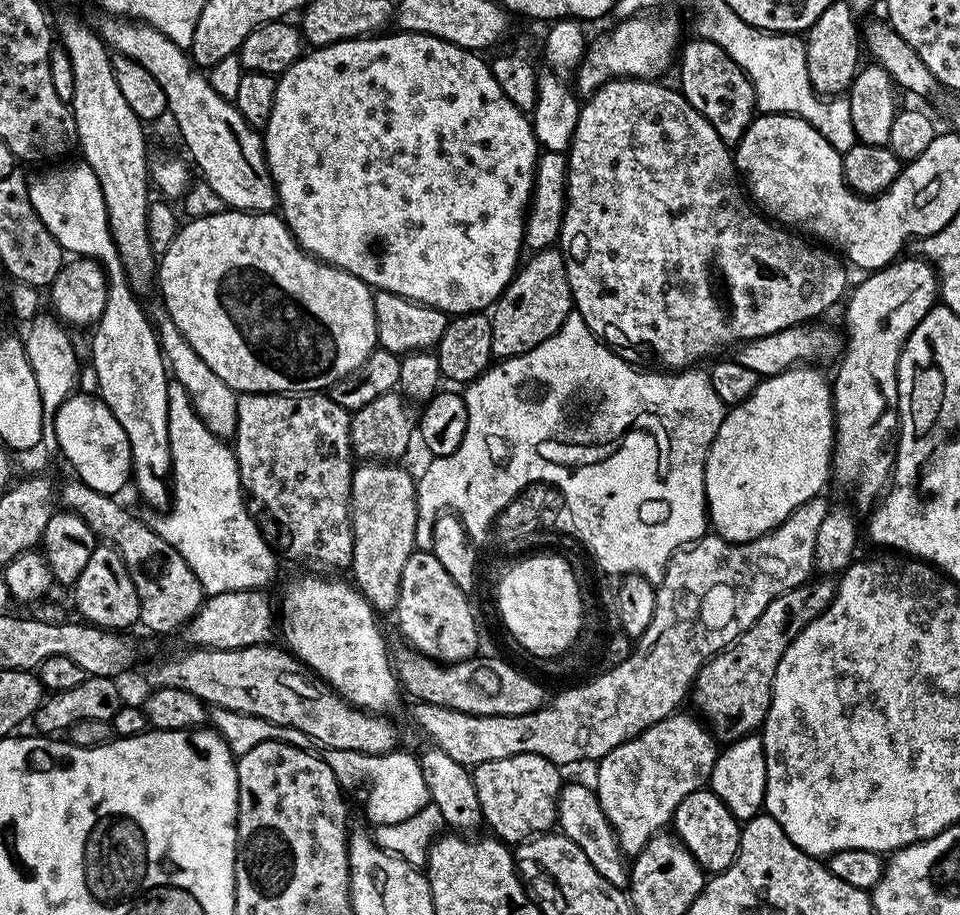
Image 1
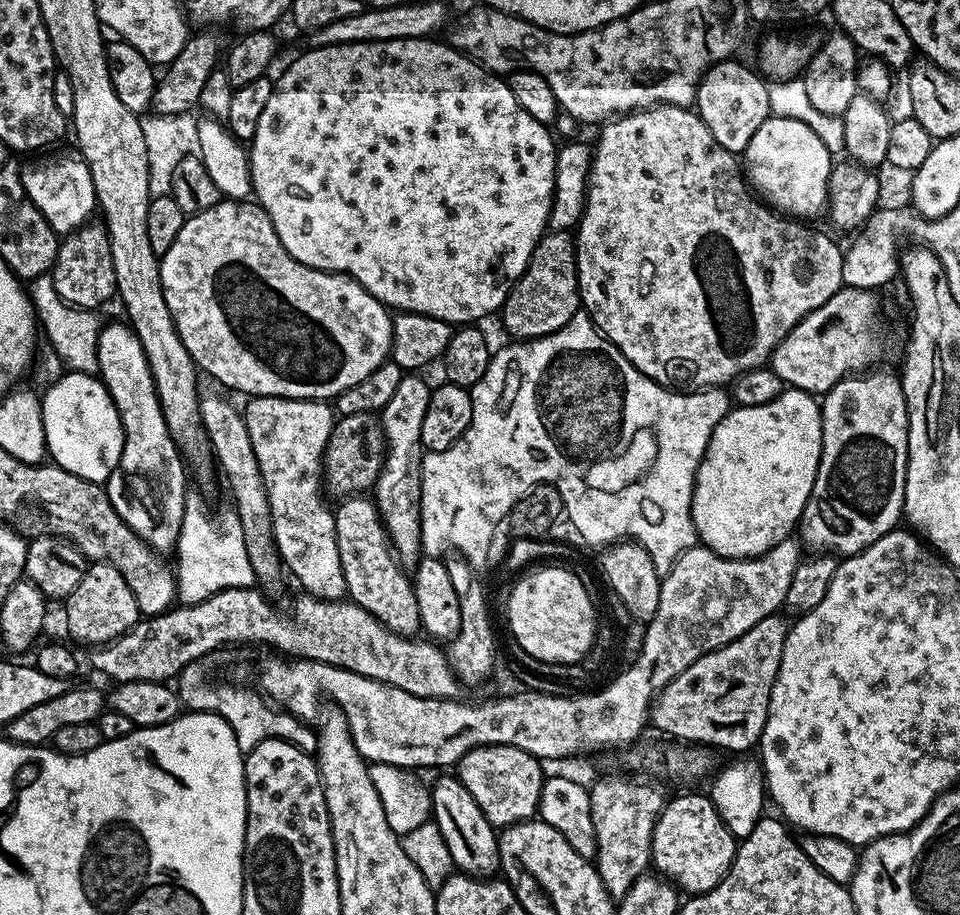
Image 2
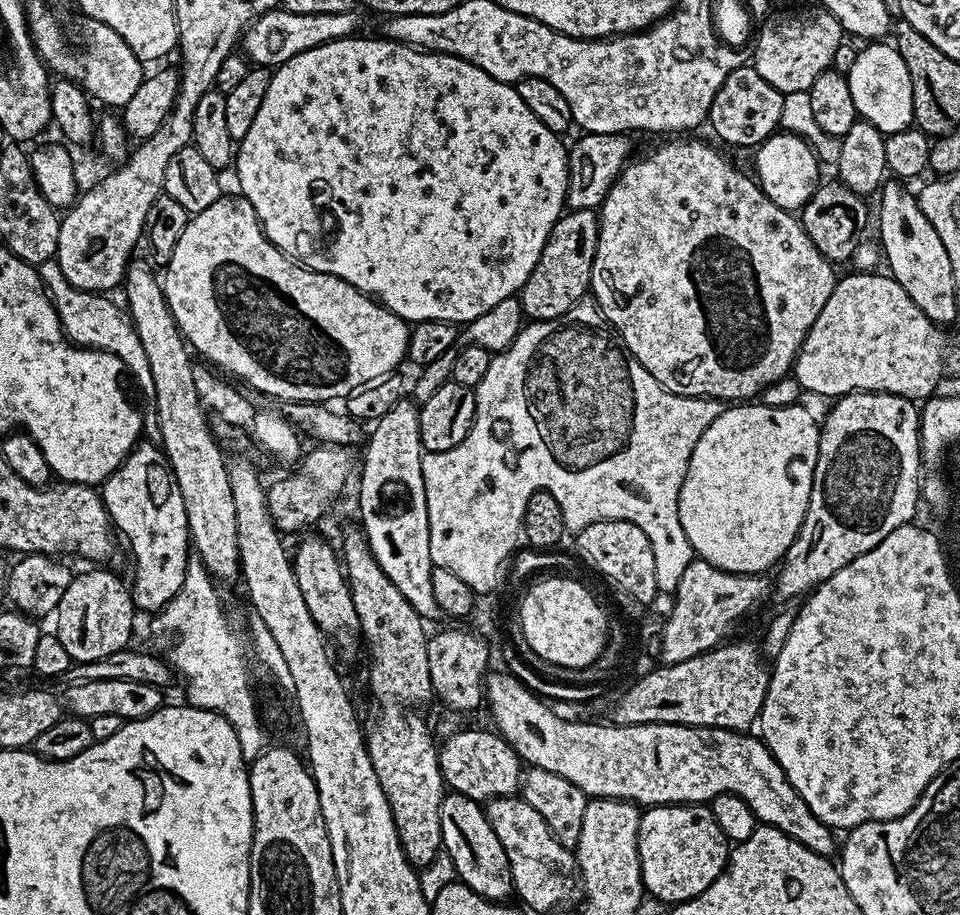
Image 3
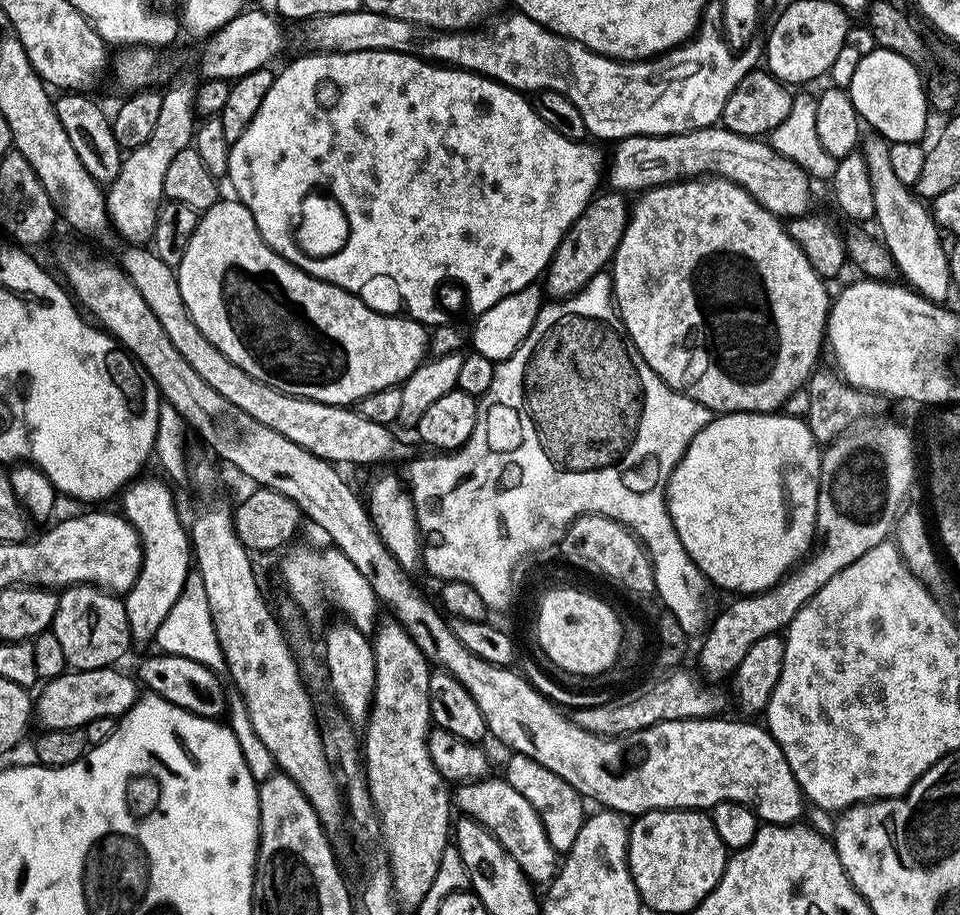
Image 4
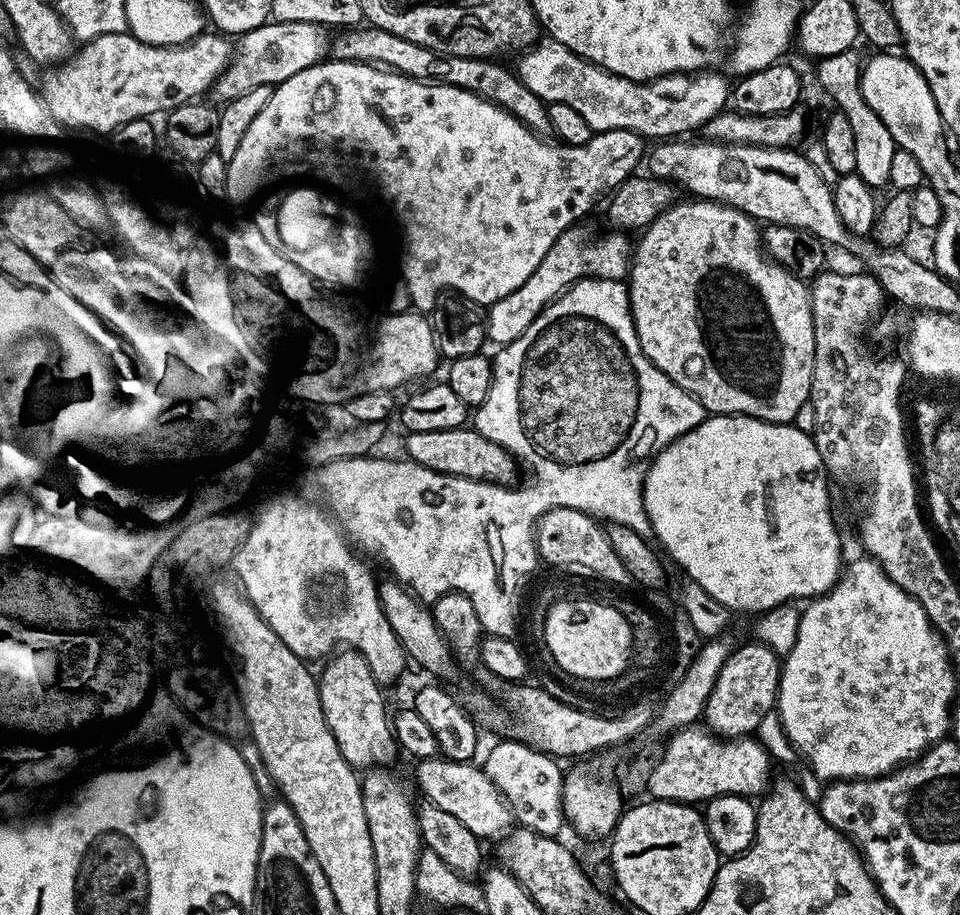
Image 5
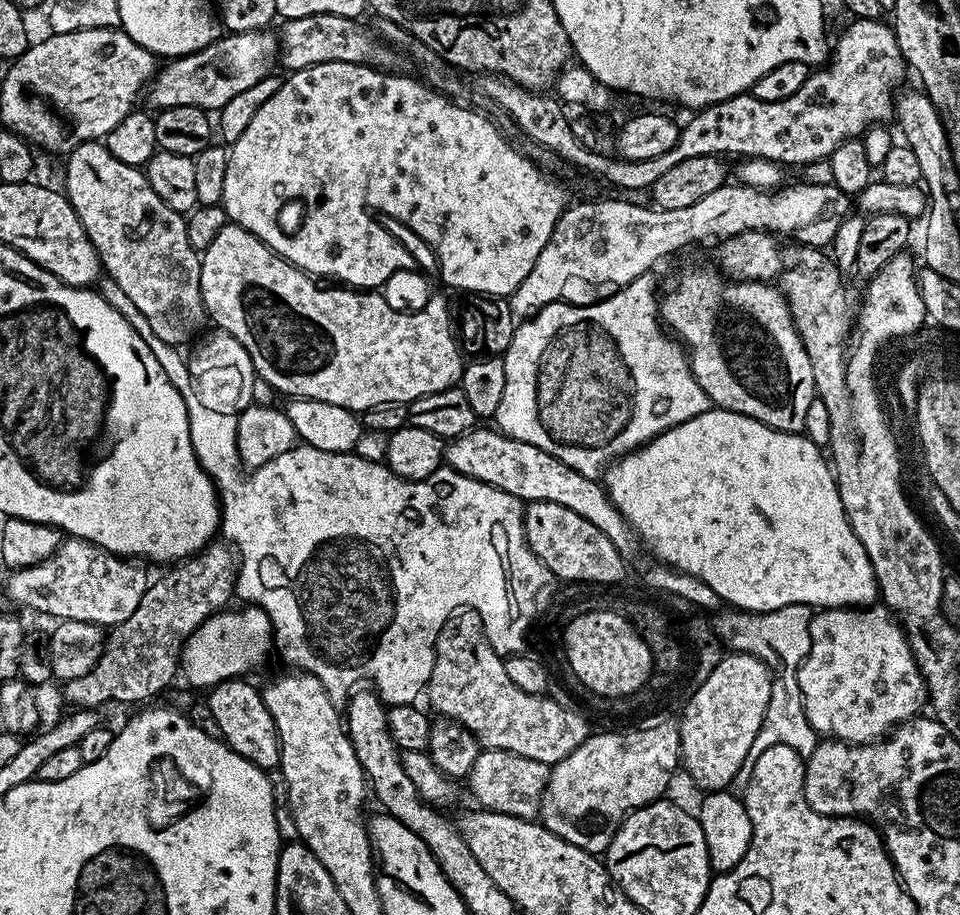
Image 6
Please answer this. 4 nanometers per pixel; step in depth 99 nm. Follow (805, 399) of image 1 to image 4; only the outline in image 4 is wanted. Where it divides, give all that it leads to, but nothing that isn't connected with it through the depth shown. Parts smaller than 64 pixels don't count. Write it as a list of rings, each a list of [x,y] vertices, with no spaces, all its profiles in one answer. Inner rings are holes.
[[[730,412],[717,415],[690,442],[688,449],[676,468],[668,475],[666,501],[668,513],[678,530],[678,538],[682,546],[686,546],[686,554],[696,564],[696,571],[701,577],[713,580],[720,588],[732,592],[728,594],[751,594],[765,592],[774,586],[792,568],[796,567],[808,555],[814,544],[816,535],[816,507],[818,506],[818,486],[820,485],[820,453],[821,445],[810,434],[807,419],[798,416],[786,416],[775,412]]]

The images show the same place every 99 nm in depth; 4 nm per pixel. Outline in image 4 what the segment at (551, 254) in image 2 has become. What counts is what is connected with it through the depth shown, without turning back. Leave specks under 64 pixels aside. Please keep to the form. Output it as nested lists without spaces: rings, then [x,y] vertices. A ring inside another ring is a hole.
[[[615,190],[597,193],[591,203],[584,208],[582,214],[571,224],[571,228],[563,236],[563,240],[553,252],[552,260],[544,272],[542,286],[547,297],[551,299],[567,299],[588,284],[590,278],[603,271],[616,252],[618,242],[628,224],[630,211],[627,197]]]

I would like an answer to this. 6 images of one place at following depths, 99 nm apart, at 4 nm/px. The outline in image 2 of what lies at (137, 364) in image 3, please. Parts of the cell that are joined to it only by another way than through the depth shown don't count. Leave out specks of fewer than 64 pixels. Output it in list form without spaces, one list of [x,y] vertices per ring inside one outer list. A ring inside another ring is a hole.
[[[51,275],[34,277],[30,281],[30,299],[32,310],[36,314],[39,327],[46,338],[46,344],[51,347],[63,367],[69,372],[99,373],[98,338],[102,327],[100,312],[90,308],[75,308],[67,304],[58,294]]]

